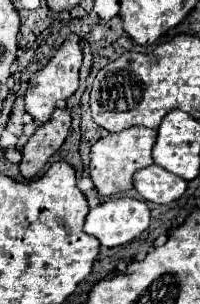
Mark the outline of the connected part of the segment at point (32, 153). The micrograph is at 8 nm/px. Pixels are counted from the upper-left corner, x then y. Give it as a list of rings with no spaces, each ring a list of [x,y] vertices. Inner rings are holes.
[[[55,108],[49,122],[41,124],[29,142],[23,146],[23,160],[19,162],[21,176],[33,178],[47,160],[61,148],[71,130],[71,116],[63,108]]]

